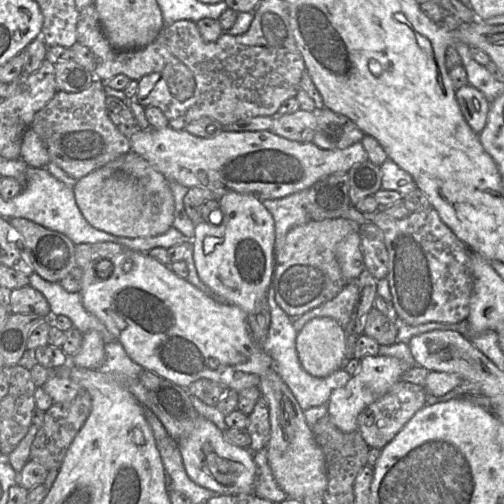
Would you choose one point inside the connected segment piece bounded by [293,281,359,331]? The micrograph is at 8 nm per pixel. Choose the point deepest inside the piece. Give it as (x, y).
(341, 308)

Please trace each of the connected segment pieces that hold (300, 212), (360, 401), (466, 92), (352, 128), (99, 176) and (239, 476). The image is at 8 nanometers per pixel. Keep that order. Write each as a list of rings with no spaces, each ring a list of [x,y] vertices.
[[[303,190],[283,198],[261,201],[274,220],[274,252],[282,248],[291,229],[308,221],[308,212],[304,206],[305,194],[306,190]]]
[[[365,356],[360,359],[360,370],[352,375],[347,384],[337,389],[327,402],[328,415],[332,422],[342,432],[350,433],[358,430],[358,416],[360,413],[388,392],[402,375],[409,369],[405,363],[391,356]]]
[[[470,84],[456,90],[456,99],[466,122],[479,134],[487,123],[489,101],[482,92]]]
[[[329,108],[319,109],[315,115],[317,126],[312,142],[322,149],[344,149],[365,136],[351,119]]]
[[[128,152],[122,170],[101,167],[78,179],[73,187],[75,200],[84,218],[96,229],[114,236],[126,238],[152,237],[163,234],[172,227],[174,220],[174,199],[165,177],[145,159]]]
[[[198,416],[188,437],[178,442],[183,465],[190,479],[219,495],[254,494],[257,466],[248,448],[230,444],[213,422]]]

